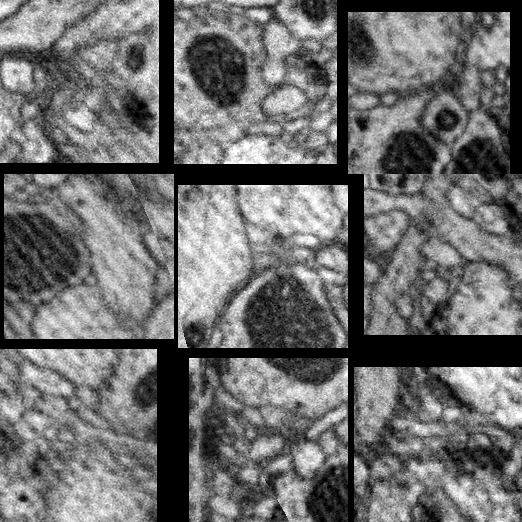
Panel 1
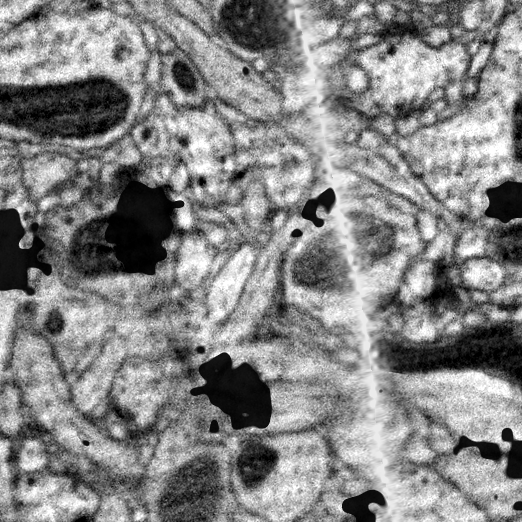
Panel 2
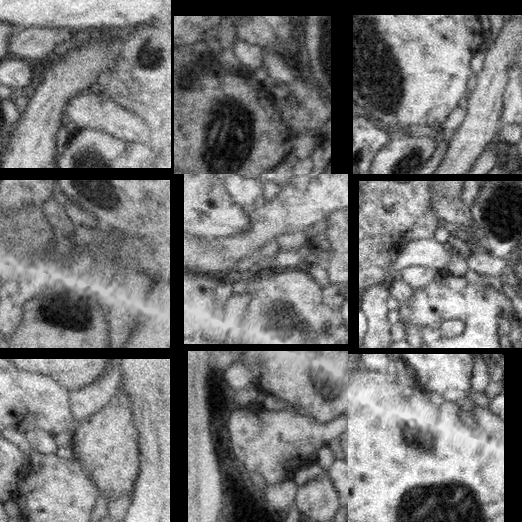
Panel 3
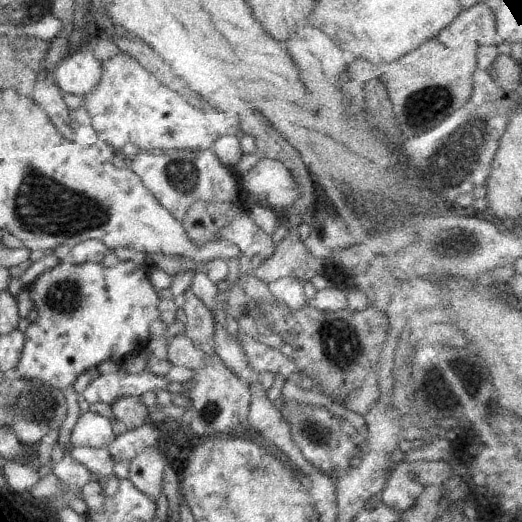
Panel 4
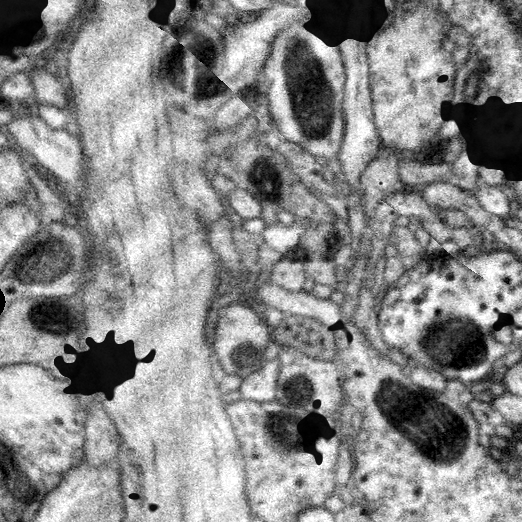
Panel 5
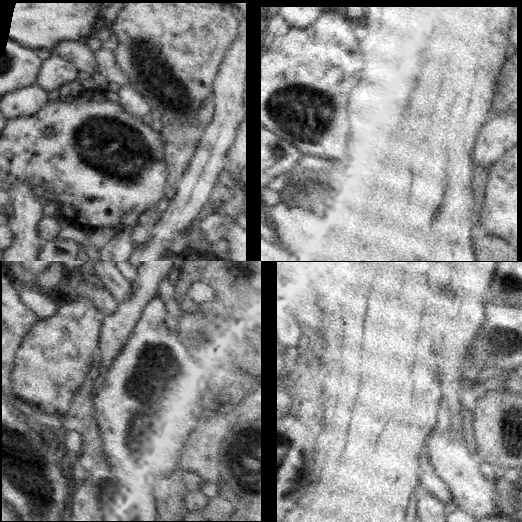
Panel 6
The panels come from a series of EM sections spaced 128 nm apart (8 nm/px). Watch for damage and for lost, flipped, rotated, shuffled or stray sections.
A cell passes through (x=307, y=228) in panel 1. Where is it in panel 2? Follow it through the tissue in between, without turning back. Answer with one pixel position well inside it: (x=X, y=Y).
(x=194, y=262)

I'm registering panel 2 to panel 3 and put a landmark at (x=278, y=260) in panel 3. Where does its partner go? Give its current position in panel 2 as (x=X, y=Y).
(x=272, y=253)

